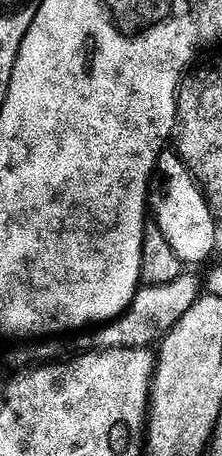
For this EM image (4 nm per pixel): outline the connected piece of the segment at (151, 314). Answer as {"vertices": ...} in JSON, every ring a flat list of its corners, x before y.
{"vertices":[[184,271,180,277,164,286,143,286,136,290,136,297,130,307,116,318,107,322,93,333,92,338,84,341,85,350,92,349,141,349,155,346,161,342,165,334,171,331,176,323,182,319,186,311,202,296,202,281,196,278,192,271]]}

